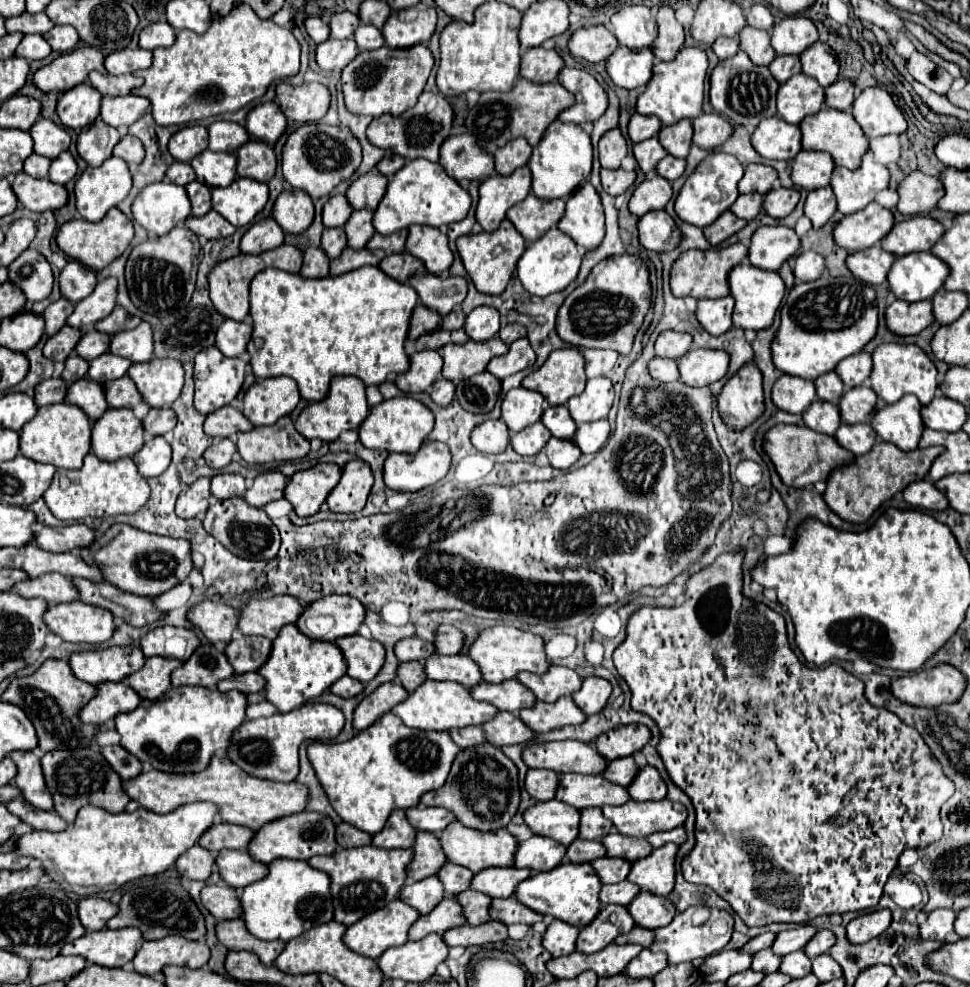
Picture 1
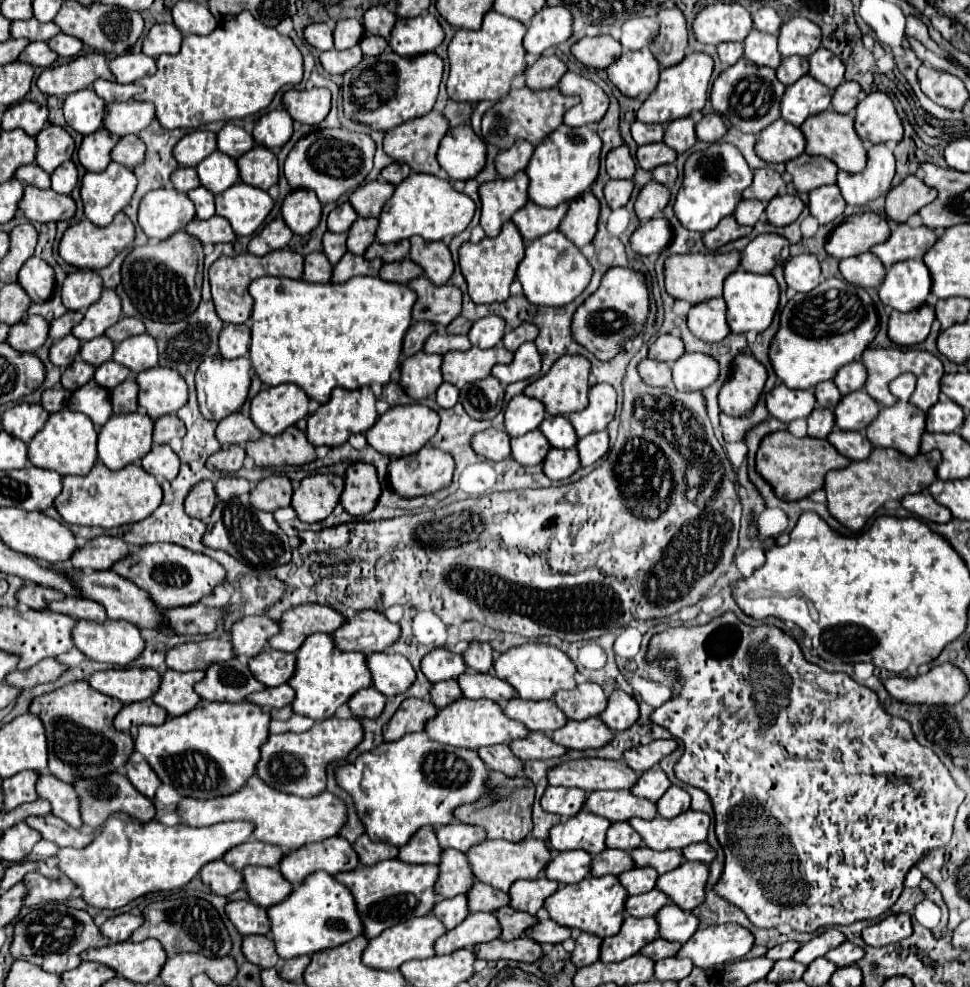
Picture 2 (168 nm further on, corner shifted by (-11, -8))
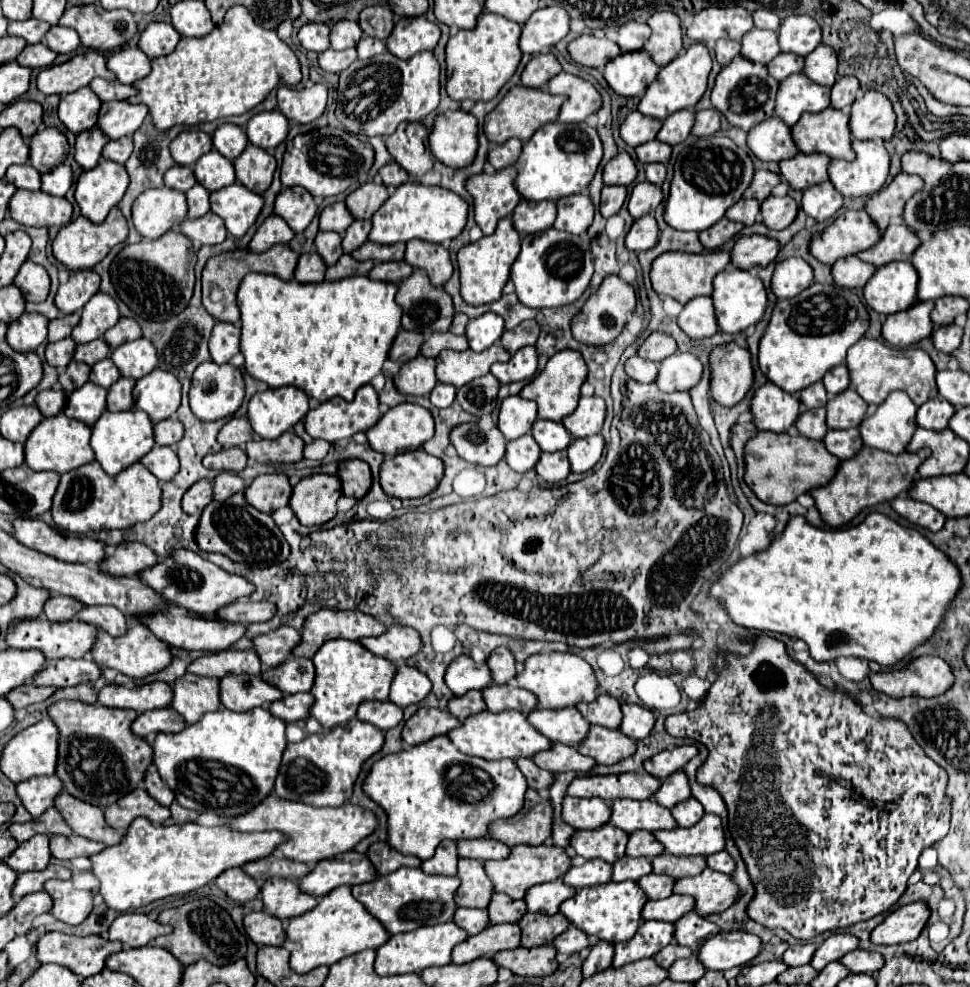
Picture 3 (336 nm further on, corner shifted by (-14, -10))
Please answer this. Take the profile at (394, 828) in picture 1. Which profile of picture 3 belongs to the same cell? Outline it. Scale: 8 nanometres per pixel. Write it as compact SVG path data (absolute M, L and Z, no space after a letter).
M443 840L435 852L433 858L425 860L421 864L421 870L425 874L441 874L441 876L455 876L457 874L457 842L453 840Z

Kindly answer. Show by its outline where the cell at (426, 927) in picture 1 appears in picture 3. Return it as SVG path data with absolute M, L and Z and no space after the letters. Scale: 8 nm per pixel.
M497 924L487 926L481 934L467 938L453 950L455 964L467 964L471 960L497 954L501 950L513 950L521 946L519 924Z

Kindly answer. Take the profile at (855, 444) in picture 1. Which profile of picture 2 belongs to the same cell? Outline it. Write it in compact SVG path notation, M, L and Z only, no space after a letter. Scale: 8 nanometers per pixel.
M832 430L828 440L834 448L850 460L866 460L872 452L872 446L864 432L846 432L846 430Z

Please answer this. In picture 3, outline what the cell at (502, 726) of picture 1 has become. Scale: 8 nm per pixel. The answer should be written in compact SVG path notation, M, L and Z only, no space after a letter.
M553 744L551 750L535 754L533 762L539 768L545 768L549 772L589 772L597 762L583 756L575 746L565 746L565 744Z

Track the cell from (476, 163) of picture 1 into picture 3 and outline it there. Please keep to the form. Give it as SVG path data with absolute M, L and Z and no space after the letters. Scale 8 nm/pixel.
M463 110L441 112L429 132L429 150L451 168L471 164L477 154L477 118Z

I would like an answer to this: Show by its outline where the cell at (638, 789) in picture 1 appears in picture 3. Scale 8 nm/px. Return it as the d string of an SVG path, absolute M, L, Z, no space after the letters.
M689 798L685 802L679 802L671 812L673 812L673 818L677 820L677 824L683 826L683 828L695 826L703 818L703 814L705 814L703 812L703 806L695 798Z

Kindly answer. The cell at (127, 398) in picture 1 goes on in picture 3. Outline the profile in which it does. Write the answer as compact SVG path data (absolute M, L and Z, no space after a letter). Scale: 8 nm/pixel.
M119 378L111 388L107 390L107 410L111 412L121 412L121 410L131 410L133 408L133 386L135 380L131 378Z

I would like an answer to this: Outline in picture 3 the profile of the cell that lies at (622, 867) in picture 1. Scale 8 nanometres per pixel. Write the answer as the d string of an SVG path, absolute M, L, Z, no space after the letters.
M649 874L643 876L639 880L639 886L643 888L643 892L647 896L651 896L651 900L659 900L659 898L669 898L673 894L673 886L675 886L675 878L671 876L657 876L657 874Z

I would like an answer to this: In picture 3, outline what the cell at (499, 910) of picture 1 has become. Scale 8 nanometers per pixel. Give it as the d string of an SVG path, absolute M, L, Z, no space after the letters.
M571 926L567 932L563 932L561 936L555 938L553 946L555 946L559 952L571 956L571 954L587 948L587 946L589 946L589 938L587 938L587 934L585 934L583 930Z

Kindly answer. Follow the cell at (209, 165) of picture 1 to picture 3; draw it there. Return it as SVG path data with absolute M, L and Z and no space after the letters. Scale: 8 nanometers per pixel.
M211 150L205 156L201 156L195 166L193 166L197 182L207 188L209 192L225 188L235 182L235 172L233 172L233 162L221 156L219 152Z

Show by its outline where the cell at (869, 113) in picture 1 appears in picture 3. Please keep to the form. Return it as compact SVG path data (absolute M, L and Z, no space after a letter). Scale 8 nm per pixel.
M867 90L851 106L851 136L857 140L891 140L895 130L895 112L887 96Z

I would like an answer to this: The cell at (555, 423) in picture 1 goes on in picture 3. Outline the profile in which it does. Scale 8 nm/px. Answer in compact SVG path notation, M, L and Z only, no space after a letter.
M535 420L531 434L535 434L535 442L543 452L559 452L565 450L571 442L571 434L565 432L561 422L551 420Z

